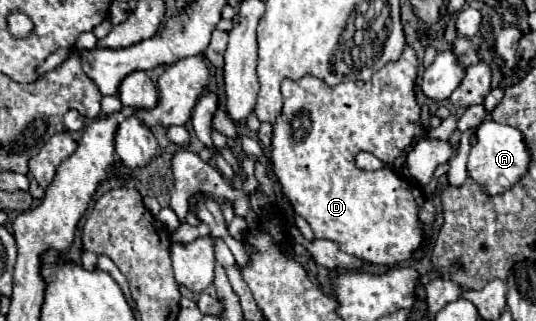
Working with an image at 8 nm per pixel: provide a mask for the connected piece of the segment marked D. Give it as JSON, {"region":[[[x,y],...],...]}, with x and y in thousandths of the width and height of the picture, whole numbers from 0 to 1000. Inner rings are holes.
{"region":[[[754,143],[754,162],[739,193],[724,193],[683,255],[634,255],[627,268],[608,268],[608,255],[586,237],[526,255],[530,336],[507,417],[507,523],[526,573],[526,598],[537,611],[549,660],[578,698],[586,741],[619,748],[638,785],[705,829],[754,816],[787,760],[787,692],[780,692],[780,654],[787,648],[787,629],[795,629],[795,604],[784,573],[750,555],[731,523],[735,498],[750,486],[769,430],[795,411],[784,380],[784,324],[772,293],[780,206],[772,150]],[[672,467],[694,474],[720,505],[720,523],[679,542],[679,530],[660,505]]]}

